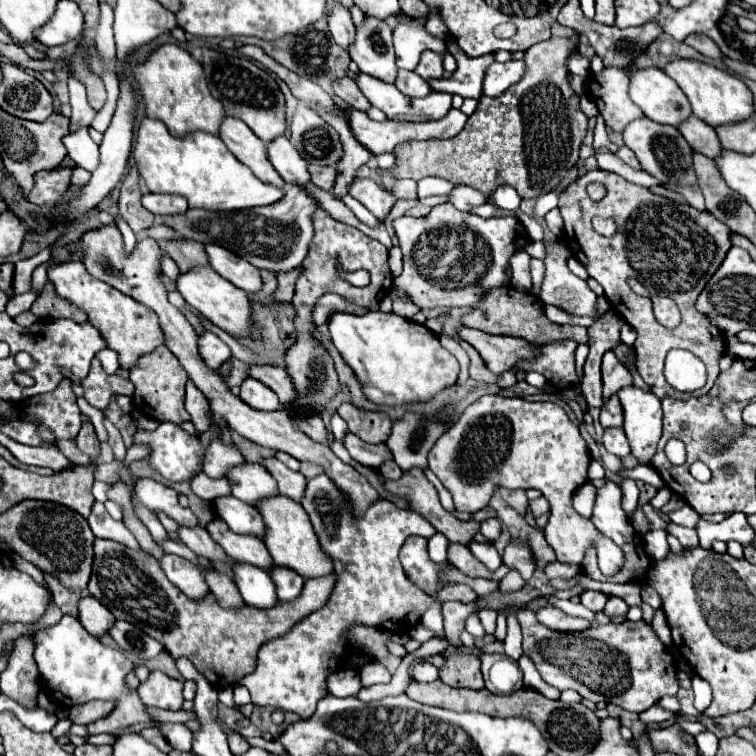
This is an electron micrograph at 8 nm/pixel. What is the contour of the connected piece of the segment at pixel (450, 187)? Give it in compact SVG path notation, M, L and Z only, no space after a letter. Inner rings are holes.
M423 178L419 180L419 198L427 196L439 196L439 194L451 194L457 188L457 184L441 178Z

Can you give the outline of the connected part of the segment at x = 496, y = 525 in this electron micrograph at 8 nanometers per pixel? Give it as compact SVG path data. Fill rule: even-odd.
M489 518L489 520L481 522L481 534L487 540L497 540L501 536L501 522L499 522L499 518Z

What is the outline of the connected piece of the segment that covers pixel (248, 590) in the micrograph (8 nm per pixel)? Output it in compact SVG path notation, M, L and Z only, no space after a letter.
M235 564L235 584L245 600L245 604L255 606L259 610L271 610L277 606L277 590L271 576L255 566Z

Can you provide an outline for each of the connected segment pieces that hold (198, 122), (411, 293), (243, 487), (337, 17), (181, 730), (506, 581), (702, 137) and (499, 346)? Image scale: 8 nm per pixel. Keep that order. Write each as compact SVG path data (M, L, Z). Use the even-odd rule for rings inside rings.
M163 44L157 48L145 64L139 64L135 78L141 88L141 96L147 106L147 116L161 120L175 138L185 138L191 132L219 134L219 126L225 118L225 110L219 100L209 92L205 72L199 62L195 62L189 52L177 44Z
M451 202L431 208L423 218L403 216L393 222L399 246L403 250L403 272L395 278L395 288L401 290L415 306L475 306L491 288L508 286L505 274L509 260L517 250L523 250L531 238L517 216L479 218L457 210Z
M243 464L229 470L227 478L231 480L231 492L245 504L255 506L263 498L277 496L277 484L273 474L261 464Z
M333 4L333 12L329 14L327 22L329 22L329 30L331 30L333 40L335 40L343 50L349 50L351 44L355 42L355 24L353 24L353 20L351 20L349 10L345 10L345 8L339 6L339 4Z
M159 724L159 732L165 736L165 740L179 752L191 752L191 730L185 724Z
M509 572L509 574L503 578L503 582L501 582L501 592L503 592L503 594L515 592L515 590L519 590L523 584L525 584L525 582L523 582L523 578L521 578L517 572Z
M691 116L687 122L683 122L679 132L683 134L683 138L689 142L689 146L695 152L699 152L707 158L713 158L713 160L723 154L723 146L719 142L715 128L707 126L705 122L699 122L699 118Z
M461 328L459 336L477 348L487 368L495 374L513 370L519 360L533 360L539 354L535 352L535 346L531 346L523 338L491 336L487 332L479 332L473 328Z

